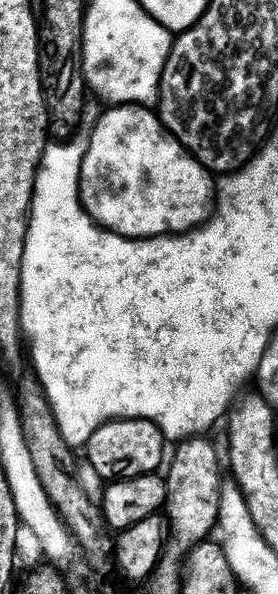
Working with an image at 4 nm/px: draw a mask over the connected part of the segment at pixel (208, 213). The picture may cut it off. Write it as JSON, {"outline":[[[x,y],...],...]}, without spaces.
{"outline":[[[120,104],[115,108],[108,108],[108,111],[101,116],[100,123],[97,124],[96,131],[92,134],[92,139],[87,139],[84,163],[80,173],[80,196],[81,199],[88,200],[88,197],[92,194],[93,200],[96,201],[93,206],[90,206],[90,213],[93,222],[97,226],[105,230],[111,230],[113,234],[121,234],[124,238],[137,240],[141,238],[163,238],[165,236],[189,233],[203,226],[212,217],[214,203],[218,198],[217,187],[214,185],[214,182],[212,186],[212,181],[214,181],[213,175],[171,134],[168,127],[164,125],[159,113],[142,106]]]}

